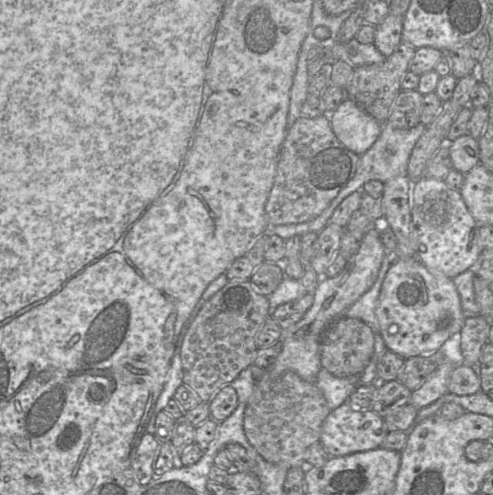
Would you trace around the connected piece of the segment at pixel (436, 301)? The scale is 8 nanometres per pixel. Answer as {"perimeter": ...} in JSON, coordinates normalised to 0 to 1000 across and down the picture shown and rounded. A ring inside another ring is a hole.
{"perimeter":[[[809,517],[791,537],[773,578],[763,638],[769,673],[787,707],[817,723],[878,715],[921,675],[933,671],[947,638],[919,564],[884,543],[862,537],[846,521]]]}

